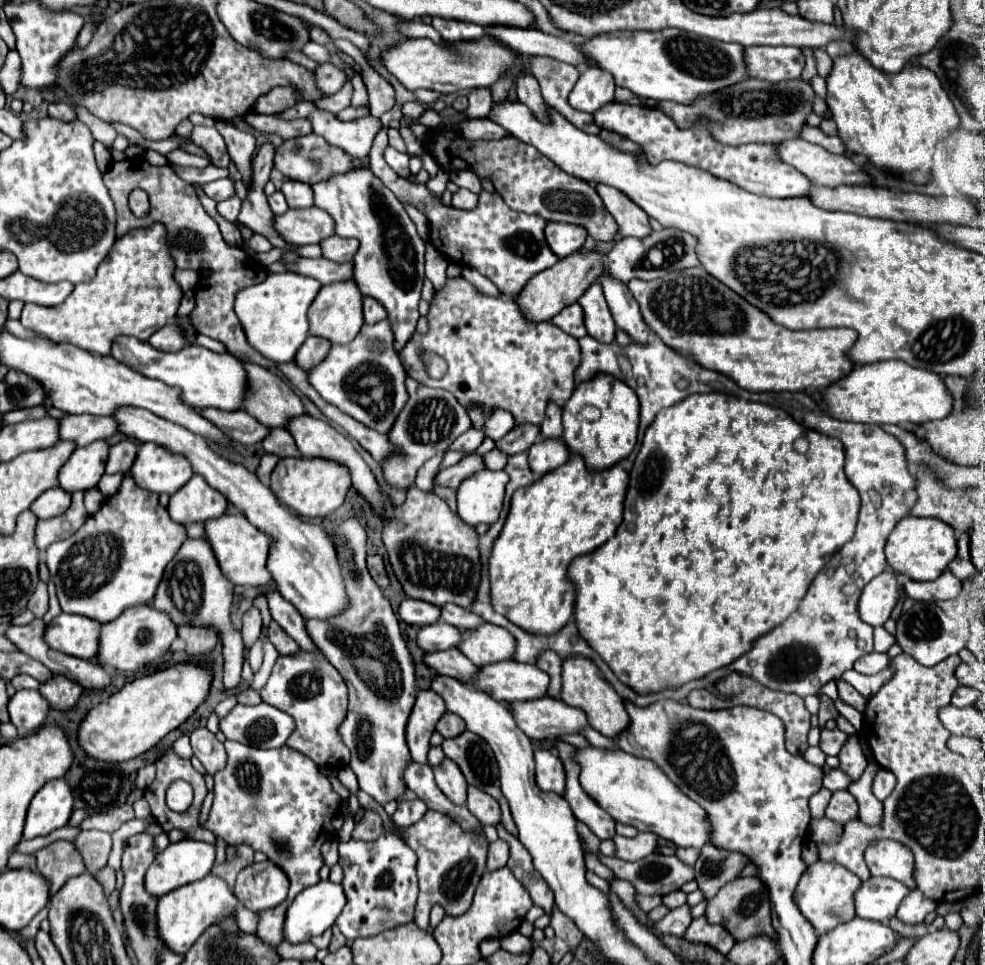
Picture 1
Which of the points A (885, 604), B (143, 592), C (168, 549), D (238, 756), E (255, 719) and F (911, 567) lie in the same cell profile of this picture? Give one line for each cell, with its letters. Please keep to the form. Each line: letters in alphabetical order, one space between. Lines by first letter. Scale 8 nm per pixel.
A
B C
D
E
F

